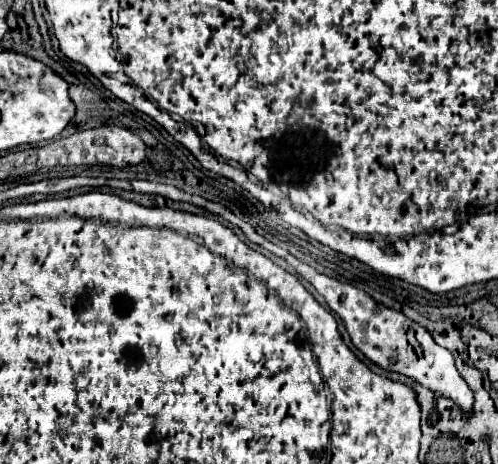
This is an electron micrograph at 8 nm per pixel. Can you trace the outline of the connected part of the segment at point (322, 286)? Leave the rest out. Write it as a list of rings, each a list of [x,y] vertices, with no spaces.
[[[236,223],[244,235],[252,241],[252,243],[258,243],[262,245],[264,249],[268,249],[270,253],[278,255],[278,257],[284,257],[294,269],[296,273],[306,279],[308,283],[314,285],[314,289],[326,299],[328,307],[346,323],[346,331],[352,339],[352,343],[372,361],[376,363],[378,367],[382,367],[384,371],[392,371],[392,373],[400,373],[400,375],[406,375],[406,377],[412,377],[416,379],[418,383],[422,383],[424,387],[432,389],[434,393],[444,393],[446,397],[450,397],[452,401],[456,401],[466,413],[470,413],[472,409],[472,403],[474,403],[474,393],[470,391],[470,387],[464,383],[464,379],[460,379],[460,373],[456,371],[456,365],[454,365],[454,359],[452,359],[452,353],[444,347],[440,347],[432,335],[424,329],[424,327],[418,327],[418,331],[414,329],[414,337],[418,341],[418,347],[414,347],[410,341],[408,341],[408,331],[412,329],[414,321],[410,321],[404,313],[396,311],[396,309],[390,309],[386,305],[380,305],[376,303],[370,295],[366,295],[364,291],[348,285],[348,283],[340,283],[336,279],[330,279],[318,271],[314,271],[310,265],[302,263],[300,259],[296,259],[294,255],[290,255],[286,249],[266,241],[264,237],[258,234],[248,223]]]

